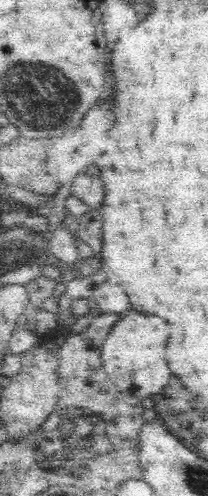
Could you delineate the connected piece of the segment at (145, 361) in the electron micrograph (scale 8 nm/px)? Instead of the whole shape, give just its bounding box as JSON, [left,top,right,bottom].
[101,313,171,398]

